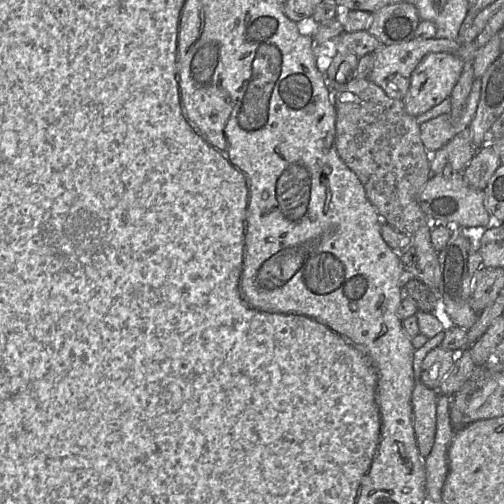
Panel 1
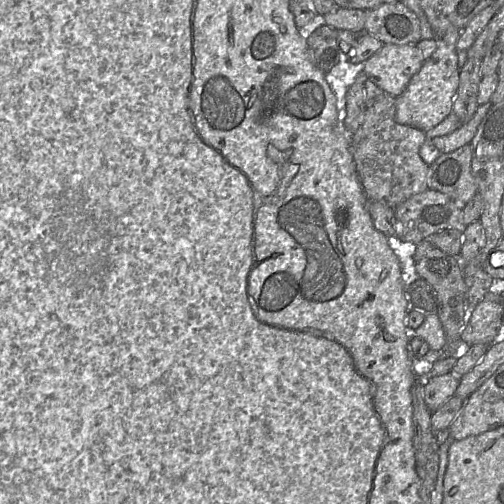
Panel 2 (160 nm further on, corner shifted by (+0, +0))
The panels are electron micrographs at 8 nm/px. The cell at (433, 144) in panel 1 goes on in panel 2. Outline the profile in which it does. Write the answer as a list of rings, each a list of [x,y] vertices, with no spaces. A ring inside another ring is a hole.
[[[489,104],[480,105],[471,119],[465,123],[461,123],[459,127],[450,134],[432,138],[432,144],[442,154],[453,152],[463,145],[469,144],[488,107]]]

